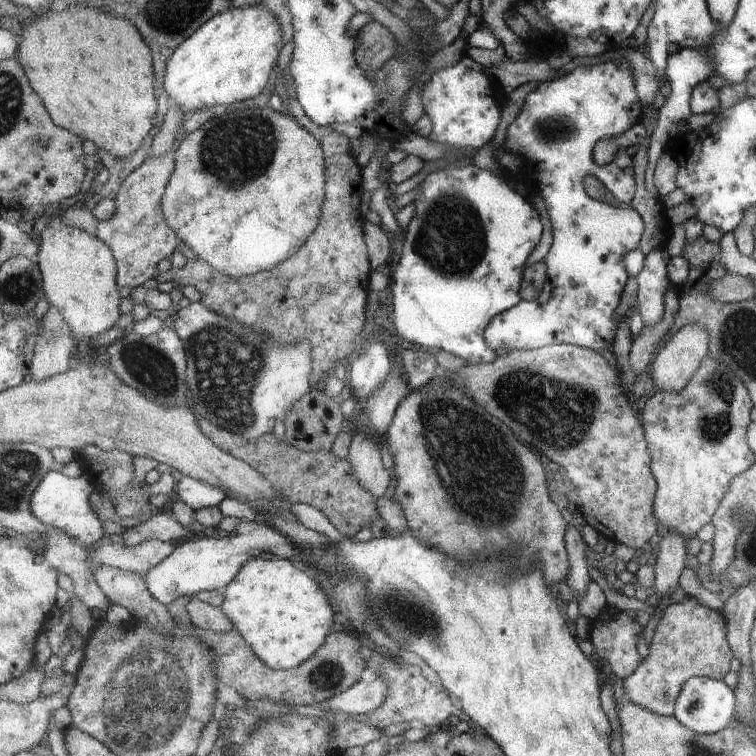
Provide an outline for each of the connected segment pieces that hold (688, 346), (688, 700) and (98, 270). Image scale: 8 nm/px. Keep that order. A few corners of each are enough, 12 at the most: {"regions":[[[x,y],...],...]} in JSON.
{"regions":[[[686,324],[656,352],[656,390],[676,393],[708,355],[710,336]],[[694,677],[673,718],[695,734],[732,724],[736,696],[723,681]],[[67,226],[42,233],[47,301],[78,341],[116,327],[114,252]]]}

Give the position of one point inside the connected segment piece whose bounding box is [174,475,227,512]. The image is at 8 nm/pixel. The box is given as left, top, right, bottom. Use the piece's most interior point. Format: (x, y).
(197, 494)

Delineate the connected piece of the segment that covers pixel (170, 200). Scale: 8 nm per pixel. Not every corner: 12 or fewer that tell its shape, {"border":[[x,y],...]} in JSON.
{"border":[[272,108],[183,137],[185,249],[274,270],[322,224],[321,139]]}

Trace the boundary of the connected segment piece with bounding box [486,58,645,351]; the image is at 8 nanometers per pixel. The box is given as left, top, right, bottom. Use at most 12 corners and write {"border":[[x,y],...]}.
{"border":[[622,58],[527,96],[502,148],[540,170],[544,288],[494,350],[612,351],[643,219]]}

